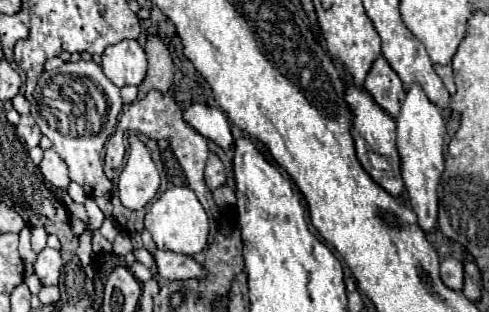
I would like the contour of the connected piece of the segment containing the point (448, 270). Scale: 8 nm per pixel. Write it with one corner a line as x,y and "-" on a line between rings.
447,257
441,261
441,281
453,289
453,291
461,291
463,289
463,263

